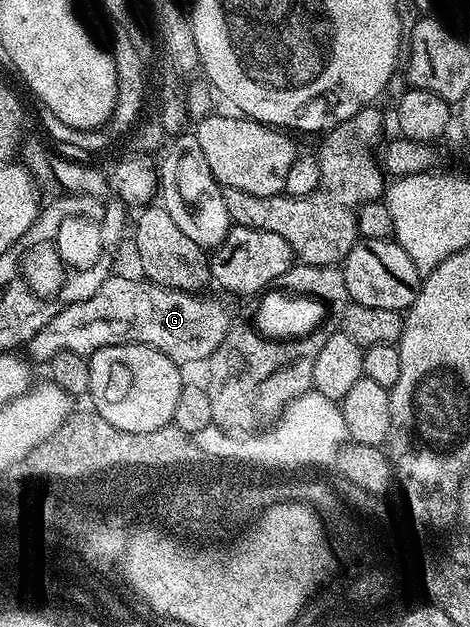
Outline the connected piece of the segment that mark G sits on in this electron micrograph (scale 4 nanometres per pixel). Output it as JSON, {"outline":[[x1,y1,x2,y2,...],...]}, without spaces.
{"outline":[[109,275,90,299,63,306,61,313,45,320,44,326,26,342,33,362,48,363,63,349,87,359,102,347,145,345,187,367,191,361,207,362,229,331,227,307,212,297,204,297,208,295,163,289,147,279,135,281,132,277,116,276]]}

